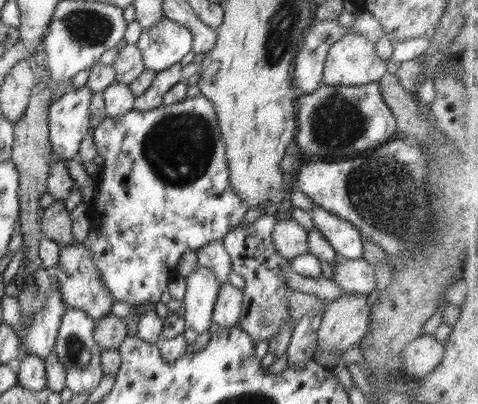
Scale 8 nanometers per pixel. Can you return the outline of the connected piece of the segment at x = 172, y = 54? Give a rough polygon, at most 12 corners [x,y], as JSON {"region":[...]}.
{"region":[[164,17],[136,45],[156,74],[193,51],[188,28]]}

